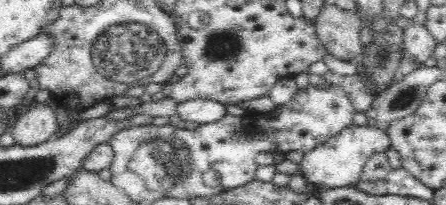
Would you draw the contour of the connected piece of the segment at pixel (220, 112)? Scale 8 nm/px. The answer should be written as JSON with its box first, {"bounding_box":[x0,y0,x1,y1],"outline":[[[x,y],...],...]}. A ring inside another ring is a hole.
{"bounding_box":[176,99,227,125],"outline":[[[193,99],[180,103],[176,107],[176,113],[181,116],[181,120],[195,122],[199,125],[217,123],[225,119],[227,106],[215,100]]]}

